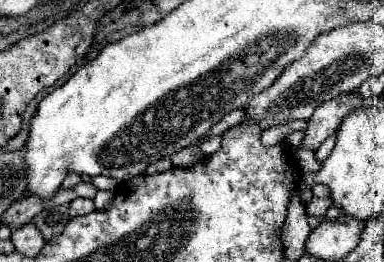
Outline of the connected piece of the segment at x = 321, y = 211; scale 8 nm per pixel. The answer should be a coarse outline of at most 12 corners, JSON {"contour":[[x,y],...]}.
{"contour":[[311,197],[307,215],[323,219],[333,205],[331,197]]}

